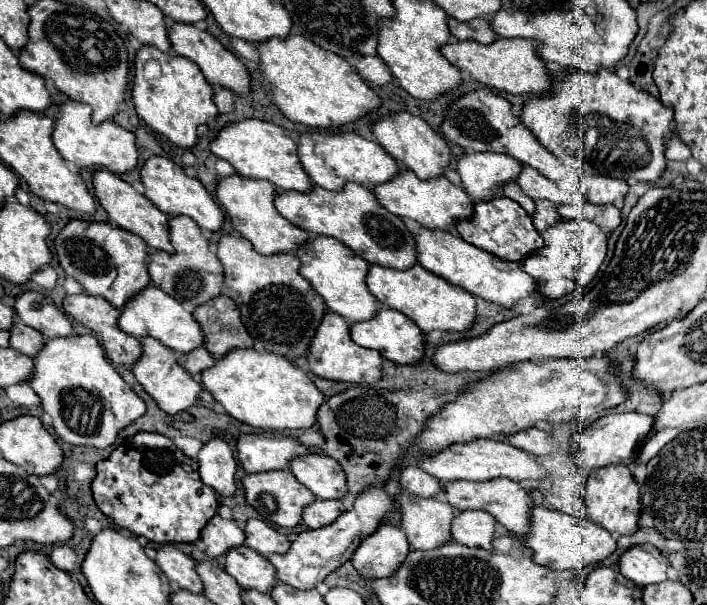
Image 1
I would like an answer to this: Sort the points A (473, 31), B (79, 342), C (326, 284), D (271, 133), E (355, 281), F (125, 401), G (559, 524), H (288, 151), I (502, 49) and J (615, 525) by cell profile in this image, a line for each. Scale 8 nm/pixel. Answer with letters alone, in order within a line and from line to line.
A
B F
C E
D H
G
I
J

